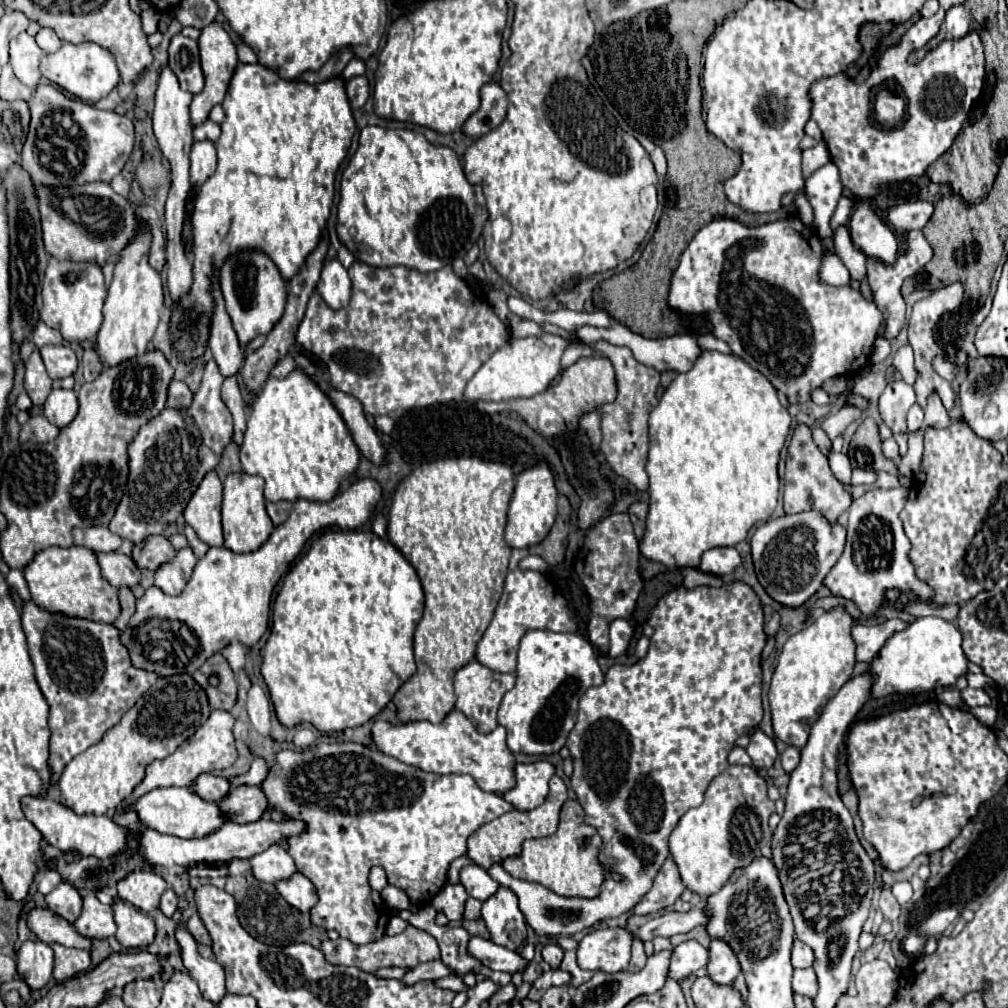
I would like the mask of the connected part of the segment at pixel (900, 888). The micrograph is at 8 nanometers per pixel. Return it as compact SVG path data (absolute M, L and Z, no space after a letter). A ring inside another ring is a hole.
M897 881L891 889L893 889L895 899L897 899L901 905L907 903L907 901L911 899L911 895L913 895L913 889L911 889L911 883L909 883L909 881Z

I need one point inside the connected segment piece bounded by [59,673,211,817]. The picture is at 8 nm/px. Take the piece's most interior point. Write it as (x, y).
(96, 781)

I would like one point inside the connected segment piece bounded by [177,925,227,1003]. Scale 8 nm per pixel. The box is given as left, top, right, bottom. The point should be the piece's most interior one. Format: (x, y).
(209, 975)

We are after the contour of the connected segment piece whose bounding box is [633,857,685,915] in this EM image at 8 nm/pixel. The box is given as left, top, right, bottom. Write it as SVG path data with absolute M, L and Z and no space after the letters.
M669 857L661 871L657 873L655 881L653 881L653 887L651 891L633 907L635 915L647 915L647 913L657 913L669 905L673 905L681 893L685 891L685 885L679 877L679 871L677 871L677 865L675 861Z

